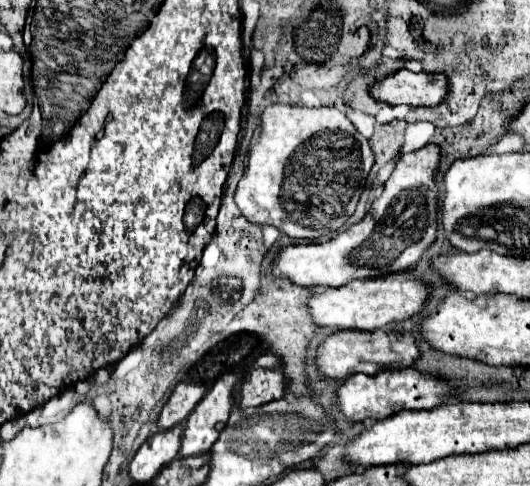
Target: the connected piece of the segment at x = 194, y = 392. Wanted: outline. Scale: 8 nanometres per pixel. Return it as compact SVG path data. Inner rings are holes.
M186 382L178 384L158 416L156 422L158 430L170 430L182 424L188 418L188 414L194 410L194 406L200 402L204 392L206 390L202 390L202 386L190 386Z

